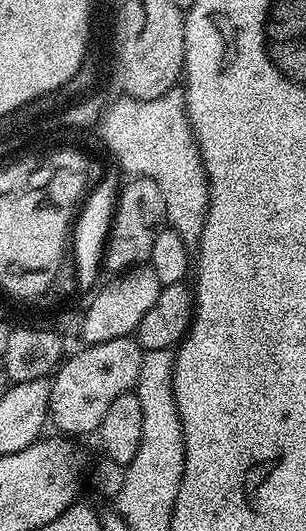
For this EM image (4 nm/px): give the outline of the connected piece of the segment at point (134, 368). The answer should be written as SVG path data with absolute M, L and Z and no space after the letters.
M127 336L95 345L87 344L79 353L74 353L71 357L69 354L59 364L50 381L49 424L55 425L59 434L74 439L79 439L85 433L97 434L108 407L120 395L131 392L137 386L143 352L137 340L133 336Z

